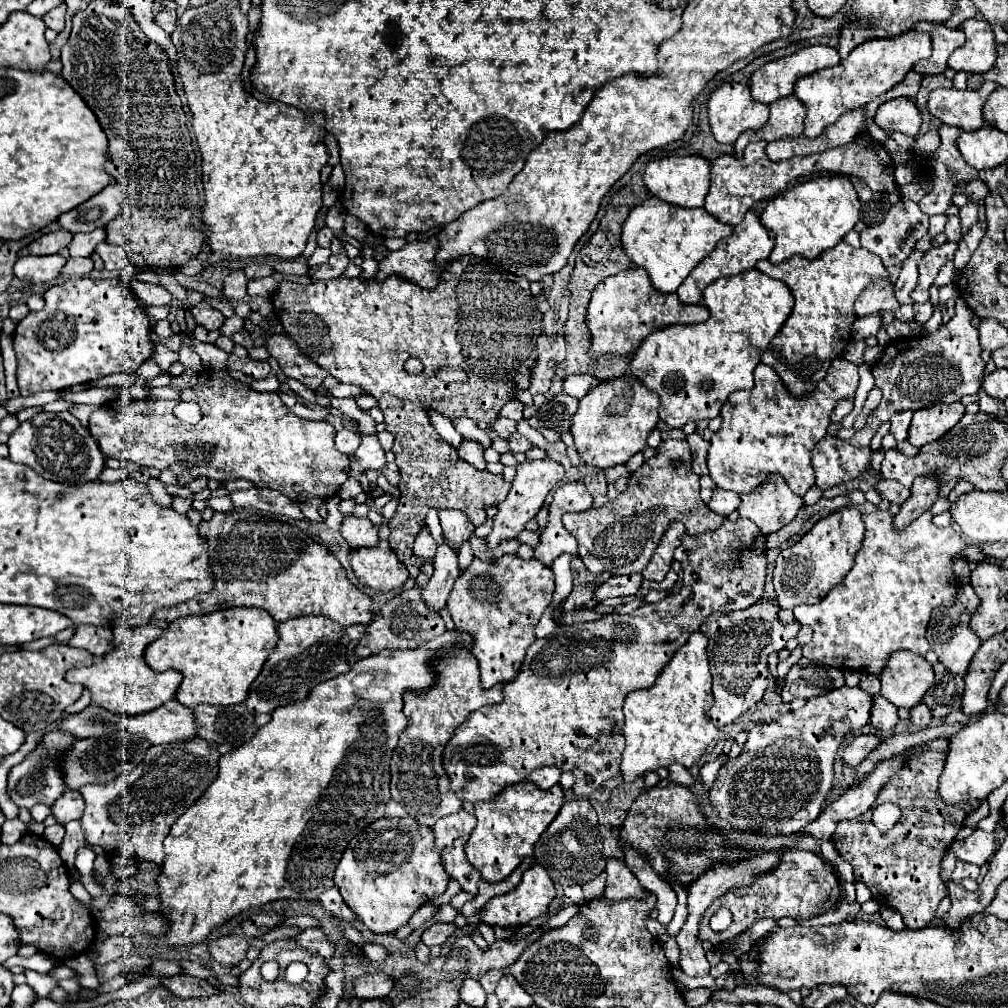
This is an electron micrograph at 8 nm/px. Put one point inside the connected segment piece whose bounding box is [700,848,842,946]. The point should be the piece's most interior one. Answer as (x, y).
(801, 873)

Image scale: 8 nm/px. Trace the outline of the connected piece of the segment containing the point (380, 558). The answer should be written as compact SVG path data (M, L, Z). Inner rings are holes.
M378 542L372 548L350 548L348 560L360 584L372 590L396 590L408 580L406 566L398 560L388 542Z

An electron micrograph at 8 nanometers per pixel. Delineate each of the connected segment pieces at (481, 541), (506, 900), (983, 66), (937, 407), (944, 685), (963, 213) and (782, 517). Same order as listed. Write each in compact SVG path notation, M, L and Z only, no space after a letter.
M472 534L472 536L470 536L470 546L472 546L472 552L474 552L478 558L486 560L486 558L490 556L490 550L488 550L488 542L486 542L486 538L478 538L476 534Z
M534 864L530 870L524 872L522 882L508 894L496 896L490 902L486 902L486 906L480 912L480 920L490 924L490 926L502 926L502 928L516 928L522 924L528 924L534 918L540 918L548 912L550 902L556 898L556 888L552 878L548 876L546 868L542 868L542 864Z
M970 18L960 24L960 30L966 34L966 44L950 54L948 66L956 72L968 74L984 74L996 62L996 40L992 32L992 24L984 18Z
M962 402L934 404L930 408L916 410L912 424L910 424L908 442L916 448L920 448L928 442L934 442L934 440L942 438L954 424L958 424L962 416L964 416Z
M934 664L934 684L926 690L922 702L930 708L934 720L948 716L952 710L958 710L962 706L962 694L964 694L964 680L960 676L954 676L944 670L942 664Z
M969 202L963 206L959 212L959 217L962 224L962 235L965 235L971 226L978 220L978 203Z
M770 474L758 488L740 494L740 498L742 504L738 514L752 520L762 534L772 534L790 524L804 504L802 498L796 496L778 474Z

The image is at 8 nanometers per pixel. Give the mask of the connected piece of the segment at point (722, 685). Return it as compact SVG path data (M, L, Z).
M758 602L746 610L728 612L728 614L712 614L708 616L700 630L708 636L708 658L710 672L714 678L712 694L714 706L706 712L706 718L722 728L734 722L740 714L760 702L766 686L768 686L768 668L766 658L770 652L780 652L786 646L786 640L794 638L800 630L800 624L794 622L790 626L780 624L778 606L770 602Z

